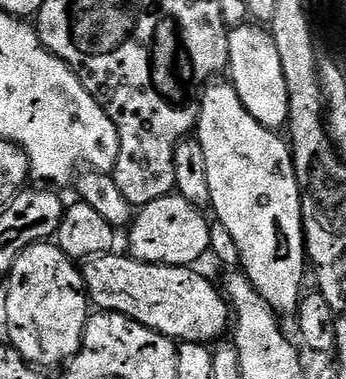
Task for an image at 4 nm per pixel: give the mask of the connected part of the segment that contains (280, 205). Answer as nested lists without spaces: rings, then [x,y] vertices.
[[[230,82],[211,83],[206,93],[201,93],[198,104],[196,138],[204,150],[208,166],[208,190],[213,219],[232,234],[236,250],[240,250],[240,268],[252,286],[268,302],[279,317],[293,317],[304,295],[302,278],[308,274],[306,235],[302,229],[302,191],[294,173],[294,153],[277,131],[265,128],[252,118]]]

